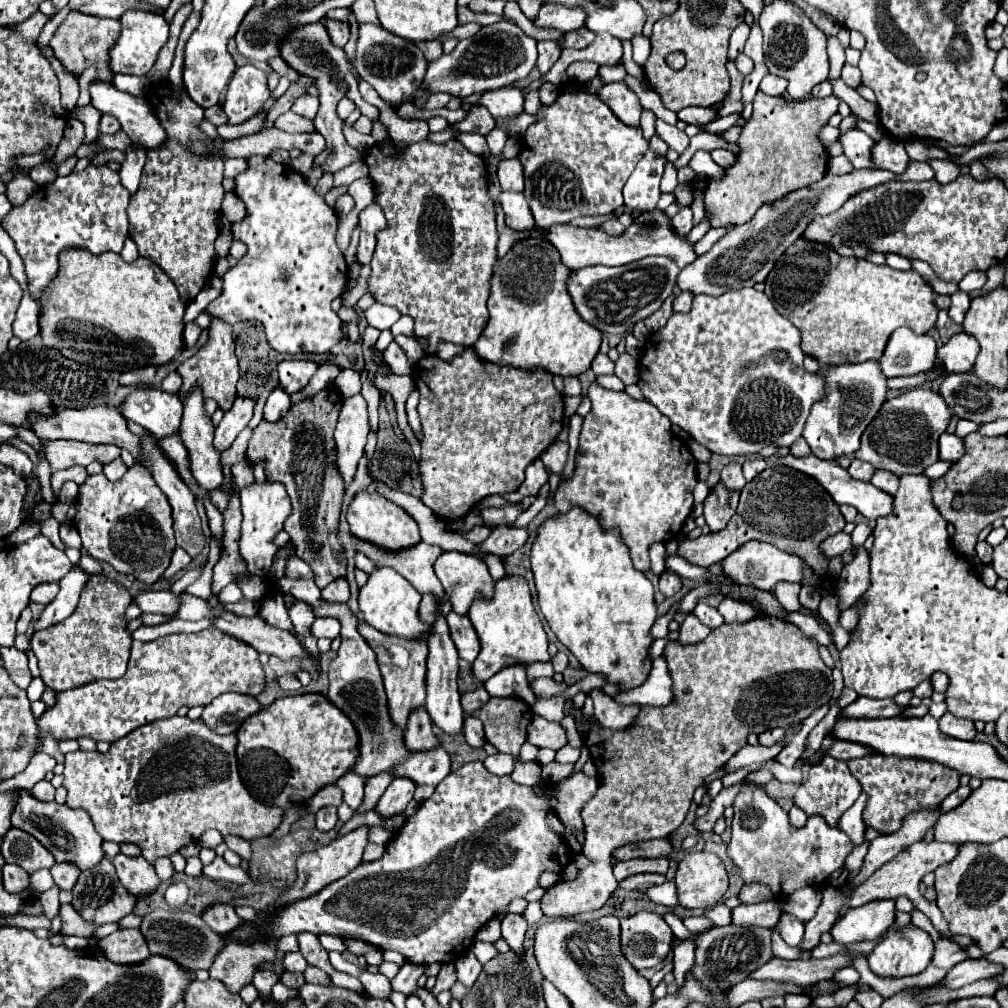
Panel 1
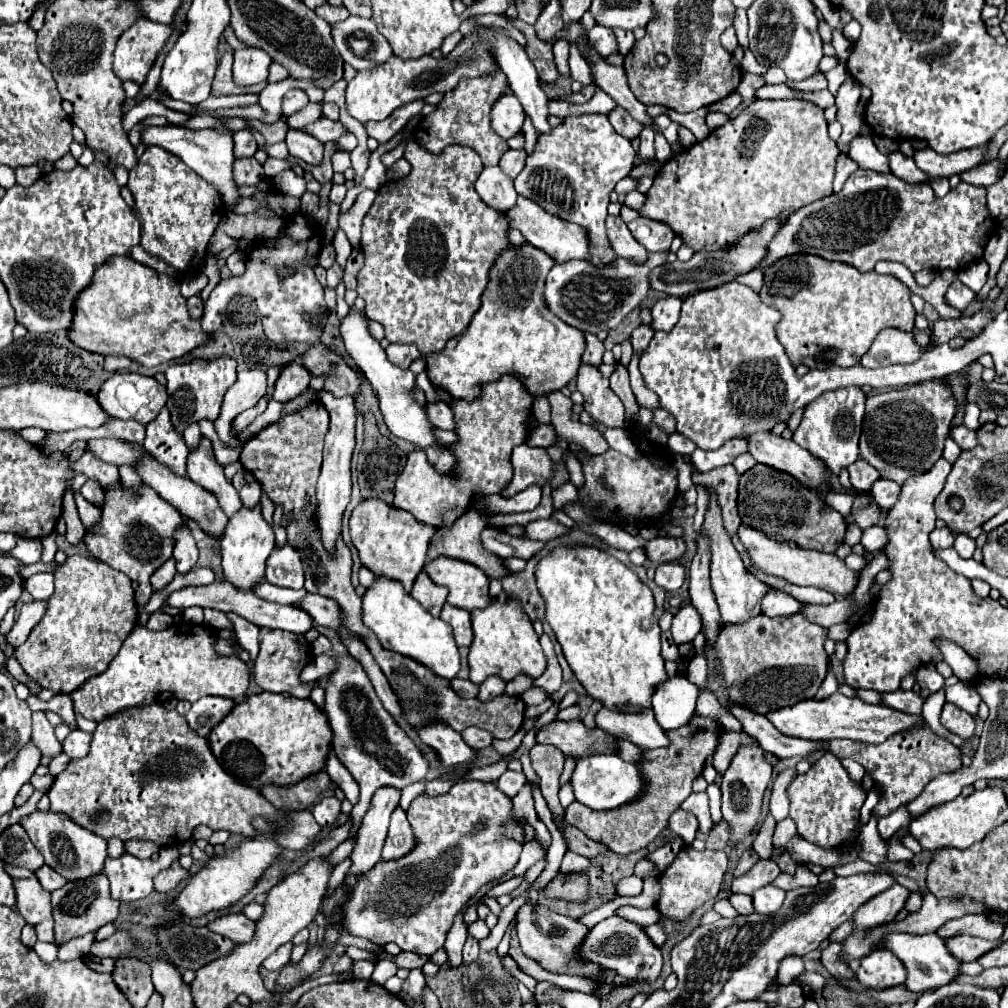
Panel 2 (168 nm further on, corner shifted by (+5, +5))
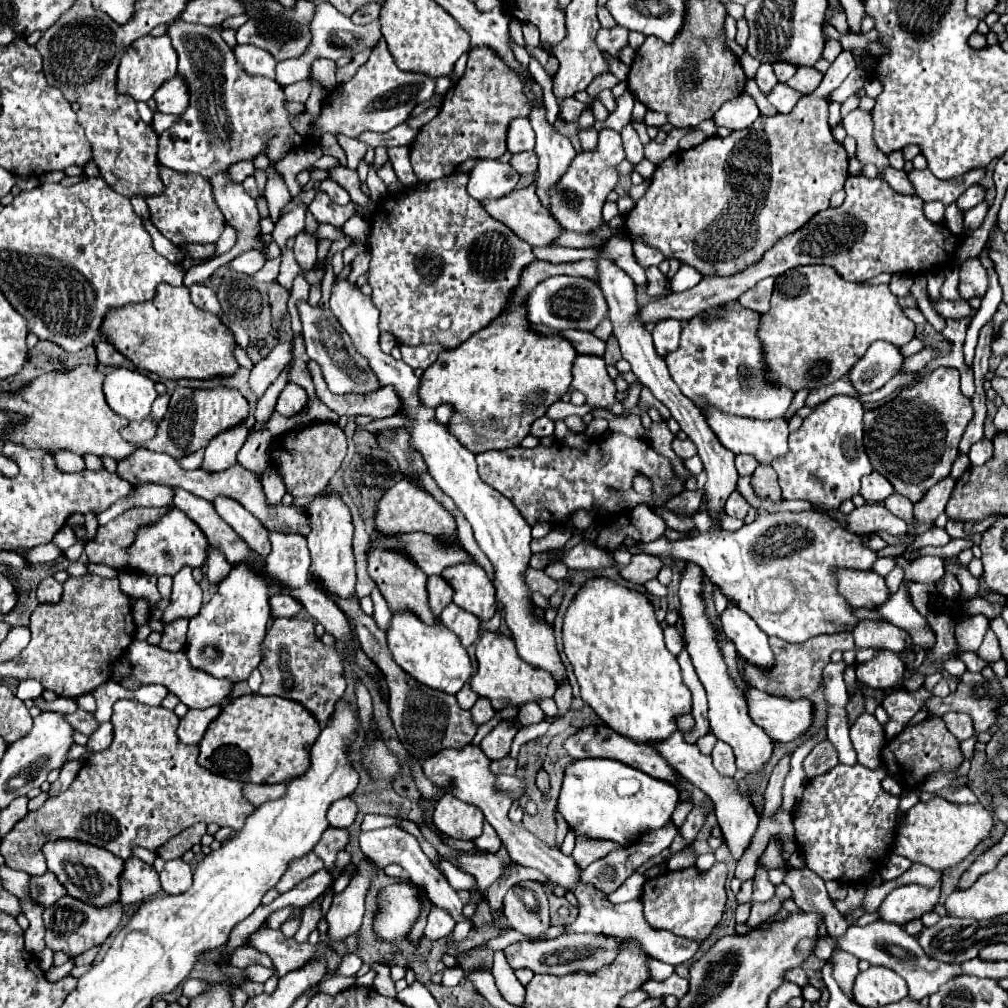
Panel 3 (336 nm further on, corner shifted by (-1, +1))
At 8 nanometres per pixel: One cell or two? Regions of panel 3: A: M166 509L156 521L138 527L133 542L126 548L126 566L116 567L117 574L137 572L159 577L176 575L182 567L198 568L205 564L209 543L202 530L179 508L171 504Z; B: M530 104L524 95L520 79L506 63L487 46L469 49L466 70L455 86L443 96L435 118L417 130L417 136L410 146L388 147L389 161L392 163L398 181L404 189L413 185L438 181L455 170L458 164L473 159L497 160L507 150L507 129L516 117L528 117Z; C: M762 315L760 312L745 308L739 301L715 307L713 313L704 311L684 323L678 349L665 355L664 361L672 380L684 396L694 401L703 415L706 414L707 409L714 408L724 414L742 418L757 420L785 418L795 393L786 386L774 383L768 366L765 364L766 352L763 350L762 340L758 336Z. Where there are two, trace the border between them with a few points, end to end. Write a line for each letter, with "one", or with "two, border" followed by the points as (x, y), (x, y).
A: one
B: two, border (409, 146), (408, 156), (410, 164), (415, 177), (420, 183)
C: one

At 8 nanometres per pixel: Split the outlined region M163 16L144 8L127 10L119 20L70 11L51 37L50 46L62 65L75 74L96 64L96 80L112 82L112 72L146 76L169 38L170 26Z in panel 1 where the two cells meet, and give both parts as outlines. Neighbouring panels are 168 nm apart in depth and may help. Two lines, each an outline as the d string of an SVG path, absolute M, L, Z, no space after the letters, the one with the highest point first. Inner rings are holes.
M134 8L123 12L120 21L121 30L118 39L109 48L109 68L114 73L146 76L158 58L159 51L169 38L169 25L158 11Z
M70 11L67 19L57 27L51 37L50 46L62 65L75 74L81 74L93 64L98 67L96 80L112 82L112 72L109 68L109 48L115 44L121 30L117 19L94 17L77 11Z

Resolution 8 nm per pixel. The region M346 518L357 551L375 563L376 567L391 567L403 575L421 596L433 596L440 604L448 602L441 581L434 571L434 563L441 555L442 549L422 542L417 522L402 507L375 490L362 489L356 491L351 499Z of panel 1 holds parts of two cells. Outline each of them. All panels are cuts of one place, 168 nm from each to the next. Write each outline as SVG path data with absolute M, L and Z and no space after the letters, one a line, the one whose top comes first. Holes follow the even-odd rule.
M372 489L356 491L349 503L346 518L353 536L369 540L388 550L401 550L422 542L417 522L408 515L408 512Z
M353 536L353 541L357 546L357 551L363 556L370 559L370 562L375 563L376 567L391 567L394 571L398 571L415 589L422 595L433 596L440 604L448 602L441 581L437 578L434 571L434 563L441 555L442 549L436 545L431 545L425 542L420 542L411 547L401 548L401 550L388 550L388 548L380 547L376 543L369 540L360 539Z

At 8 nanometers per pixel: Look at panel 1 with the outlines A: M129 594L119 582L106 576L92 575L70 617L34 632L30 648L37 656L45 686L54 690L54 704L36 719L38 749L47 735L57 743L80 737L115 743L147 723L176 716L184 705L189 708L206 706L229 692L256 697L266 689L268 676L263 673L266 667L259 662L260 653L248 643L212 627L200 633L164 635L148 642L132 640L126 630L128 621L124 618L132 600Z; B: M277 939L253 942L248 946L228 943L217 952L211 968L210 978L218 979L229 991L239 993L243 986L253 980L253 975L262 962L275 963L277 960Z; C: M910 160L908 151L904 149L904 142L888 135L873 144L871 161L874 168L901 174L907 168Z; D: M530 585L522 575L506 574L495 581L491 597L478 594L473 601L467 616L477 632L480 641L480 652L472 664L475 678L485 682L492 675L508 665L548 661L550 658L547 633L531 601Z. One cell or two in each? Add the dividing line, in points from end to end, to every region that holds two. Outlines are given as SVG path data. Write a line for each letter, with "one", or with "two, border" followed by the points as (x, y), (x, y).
A: two, border (132, 640), (126, 671), (121, 676), (114, 679), (93, 680), (73, 688), (54, 692)
B: one
C: one
D: one

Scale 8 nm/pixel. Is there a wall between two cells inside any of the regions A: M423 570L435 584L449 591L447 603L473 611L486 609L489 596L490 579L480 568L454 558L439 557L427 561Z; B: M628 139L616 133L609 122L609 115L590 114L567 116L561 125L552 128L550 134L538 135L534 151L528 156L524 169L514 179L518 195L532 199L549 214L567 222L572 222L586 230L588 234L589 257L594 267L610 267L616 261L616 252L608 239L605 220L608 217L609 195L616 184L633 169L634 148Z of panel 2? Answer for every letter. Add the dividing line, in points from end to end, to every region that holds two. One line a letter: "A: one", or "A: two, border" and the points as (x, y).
A: one
B: one

